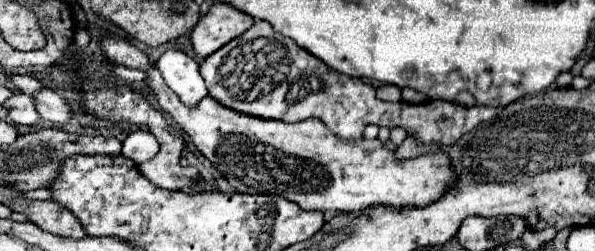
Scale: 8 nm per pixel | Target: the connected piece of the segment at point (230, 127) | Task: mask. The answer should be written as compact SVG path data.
M106 33L100 39L100 49L104 51L104 57L116 65L124 65L130 69L144 71L148 77L148 87L156 95L162 111L174 117L174 121L192 137L196 149L212 161L212 165L222 173L222 177L240 193L264 193L264 195L282 195L294 203L298 203L306 211L356 211L366 209L372 205L390 205L390 207L426 207L450 185L454 185L454 167L450 165L450 157L446 157L444 151L434 151L430 155L420 155L414 159L398 159L394 149L388 149L378 137L376 139L358 139L358 141L338 141L334 133L322 125L318 119L306 119L296 123L286 121L262 121L262 117L246 117L246 113L234 113L234 109L226 109L224 105L218 105L214 97L206 95L194 109L182 105L178 101L178 95L162 81L162 75L158 69L154 69L154 63L150 57L134 47L128 39Z

